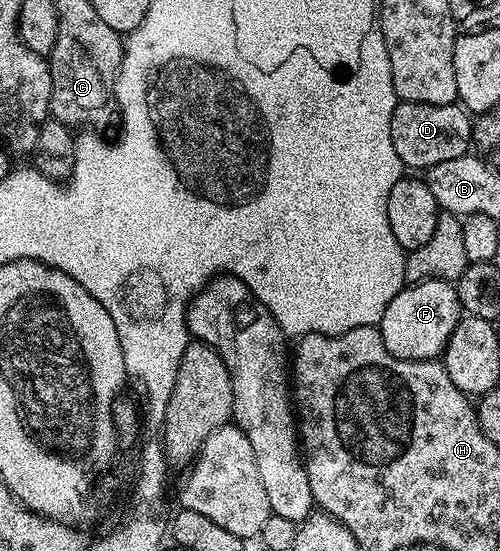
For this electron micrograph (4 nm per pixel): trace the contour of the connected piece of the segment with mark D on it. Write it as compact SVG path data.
M396 101L391 121L393 148L397 148L397 156L401 156L408 171L426 172L433 164L441 164L444 160L457 160L457 156L472 149L472 125L472 115L459 104L438 106Z

